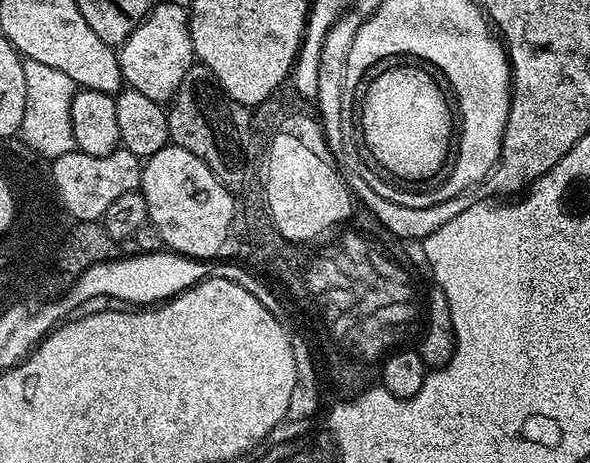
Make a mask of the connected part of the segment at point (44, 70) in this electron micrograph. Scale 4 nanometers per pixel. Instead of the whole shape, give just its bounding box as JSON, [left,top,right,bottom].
[19,59,78,160]

